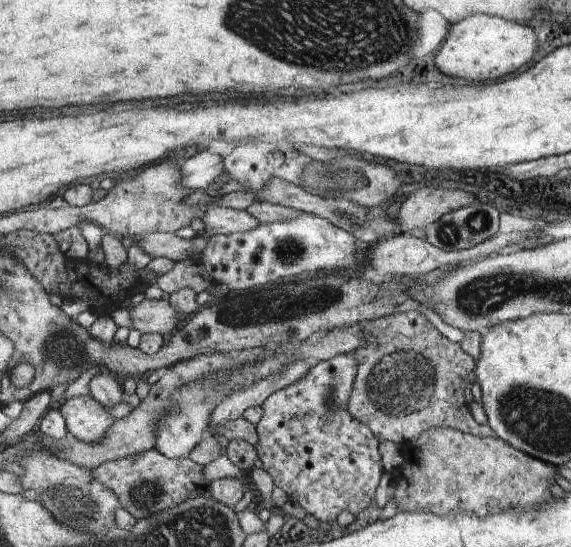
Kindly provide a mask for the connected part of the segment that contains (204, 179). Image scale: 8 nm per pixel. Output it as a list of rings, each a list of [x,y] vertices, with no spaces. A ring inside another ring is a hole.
[[[203,150],[180,165],[183,185],[189,189],[211,188],[224,178],[224,158]]]

